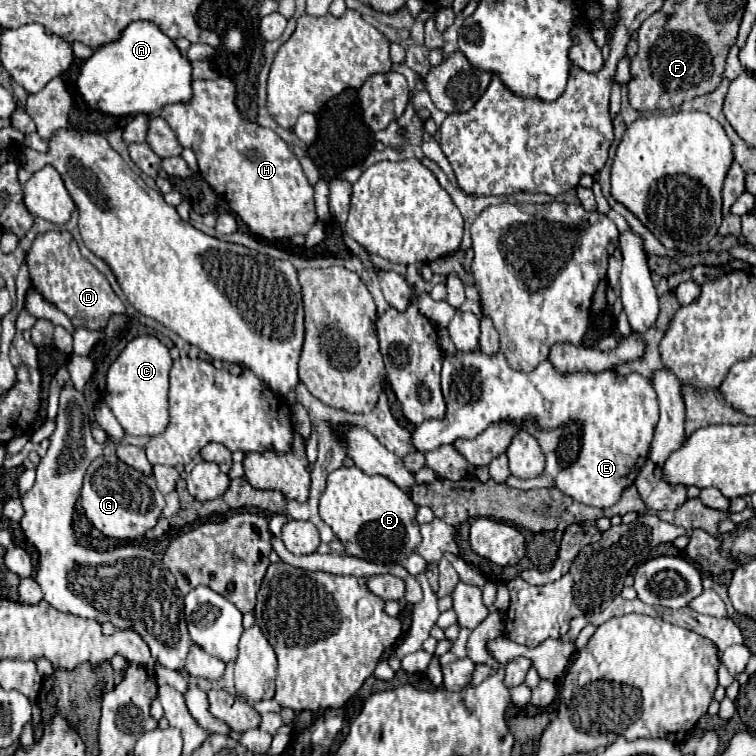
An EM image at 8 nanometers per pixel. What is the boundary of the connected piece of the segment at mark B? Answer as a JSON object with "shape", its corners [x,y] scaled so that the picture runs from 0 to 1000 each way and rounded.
{"shape":[[[450,618],[434,628],[431,649],[423,657],[423,684],[431,694],[439,697],[444,710],[455,718],[458,731],[492,742],[532,742],[540,737],[548,724],[556,718],[553,689],[550,689],[550,668],[545,660],[524,644],[516,634],[505,628],[484,628],[474,618]]]}

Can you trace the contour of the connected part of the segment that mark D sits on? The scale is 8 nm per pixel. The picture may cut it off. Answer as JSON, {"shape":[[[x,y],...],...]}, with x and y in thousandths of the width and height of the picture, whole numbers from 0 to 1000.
{"shape":[[[66,306],[48,313],[34,337],[34,351],[40,356],[42,380],[63,401],[74,403],[82,414],[87,414],[98,433],[132,435],[151,414],[167,414],[164,401],[156,396],[156,390],[151,390],[140,366],[114,340],[106,337],[103,324],[90,306]]]}

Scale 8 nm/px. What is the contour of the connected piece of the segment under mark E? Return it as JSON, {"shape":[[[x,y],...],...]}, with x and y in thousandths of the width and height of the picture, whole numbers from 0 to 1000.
{"shape":[[[635,462],[622,467],[601,467],[587,472],[585,483],[585,520],[590,528],[590,549],[587,554],[566,554],[558,562],[548,565],[542,575],[542,586],[550,597],[571,597],[579,594],[587,586],[601,586],[606,581],[627,581],[640,567],[646,567],[651,560],[677,560],[688,567],[728,567],[728,565],[743,565],[743,560],[765,560],[770,565],[770,594],[759,615],[751,618],[749,634],[735,634],[735,644],[757,657],[759,663],[767,663],[780,671],[810,671],[823,649],[839,639],[841,628],[847,626],[847,618],[857,607],[860,586],[868,570],[870,560],[870,528],[868,517],[844,493],[833,496],[817,496],[810,491],[794,491],[794,493],[741,493],[730,480],[722,475],[717,478],[706,491],[685,491],[677,488],[667,472],[664,464],[653,470],[640,470]]]}

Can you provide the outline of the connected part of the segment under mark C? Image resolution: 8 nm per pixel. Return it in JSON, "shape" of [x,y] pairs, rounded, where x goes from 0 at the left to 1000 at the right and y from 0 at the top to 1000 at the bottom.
{"shape":[[[204,443],[175,448],[156,475],[146,483],[140,499],[138,530],[148,541],[156,560],[172,575],[206,575],[222,562],[222,493],[228,472],[222,459]]]}

